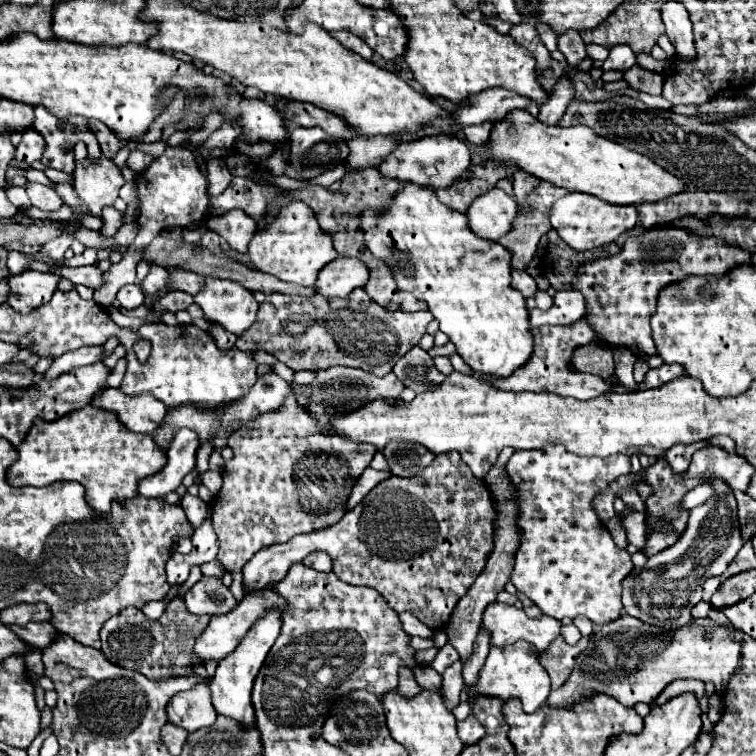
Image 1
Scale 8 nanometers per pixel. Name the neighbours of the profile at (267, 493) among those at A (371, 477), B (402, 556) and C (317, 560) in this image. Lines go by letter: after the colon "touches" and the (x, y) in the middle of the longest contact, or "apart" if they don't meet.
A: touches (354, 485)
B: touches (292, 537)
C: apart

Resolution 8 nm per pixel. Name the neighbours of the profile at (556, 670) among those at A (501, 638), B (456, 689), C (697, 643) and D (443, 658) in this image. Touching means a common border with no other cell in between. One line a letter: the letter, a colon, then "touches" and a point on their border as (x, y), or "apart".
A: touches (549, 644)
B: apart
C: touches (574, 663)
D: apart

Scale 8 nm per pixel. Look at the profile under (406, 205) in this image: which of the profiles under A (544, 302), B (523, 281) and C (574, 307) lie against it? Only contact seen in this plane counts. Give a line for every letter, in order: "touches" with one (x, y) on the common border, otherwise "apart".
A: touches (525, 305)
B: touches (514, 287)
C: touches (528, 319)

